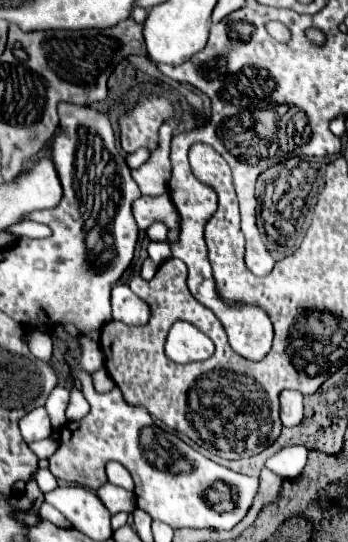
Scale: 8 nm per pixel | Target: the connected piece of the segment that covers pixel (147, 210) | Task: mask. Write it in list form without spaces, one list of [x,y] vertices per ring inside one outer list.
[[[168,193],[158,195],[158,197],[144,195],[134,201],[132,211],[134,211],[134,219],[136,219],[140,231],[146,231],[156,221],[164,223],[168,227],[168,231],[174,231],[180,227],[178,211]]]

